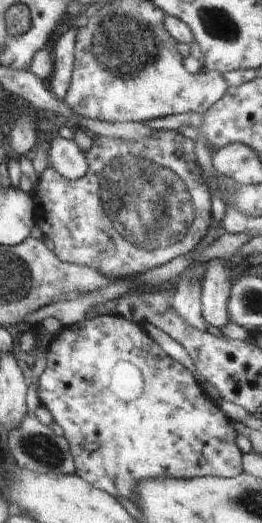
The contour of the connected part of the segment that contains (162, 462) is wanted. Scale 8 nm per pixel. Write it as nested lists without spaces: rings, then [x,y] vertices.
[[[101,315],[93,319],[81,322],[75,322],[74,325],[64,325],[47,344],[46,368],[39,377],[38,399],[41,405],[44,405],[54,423],[60,425],[64,431],[64,437],[67,439],[70,448],[70,455],[76,466],[75,474],[79,475],[98,489],[105,491],[112,497],[118,499],[134,499],[134,489],[138,481],[142,479],[154,479],[154,477],[178,477],[178,479],[190,479],[198,476],[216,476],[222,478],[233,478],[244,472],[242,467],[242,452],[236,445],[237,433],[233,428],[234,421],[224,415],[220,405],[209,396],[204,387],[196,379],[195,375],[186,369],[180,361],[174,361],[174,358],[168,357],[165,351],[160,349],[156,343],[137,323],[126,321],[122,317],[114,315]]]

